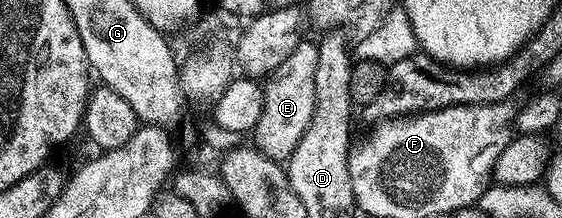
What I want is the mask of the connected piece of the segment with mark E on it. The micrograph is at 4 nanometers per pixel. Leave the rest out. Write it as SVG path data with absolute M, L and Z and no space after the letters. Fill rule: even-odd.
M298 42L297 48L272 71L264 80L262 93L262 113L251 132L252 146L262 151L268 159L288 160L295 145L303 137L311 117L315 113L315 64L319 62L318 44Z

